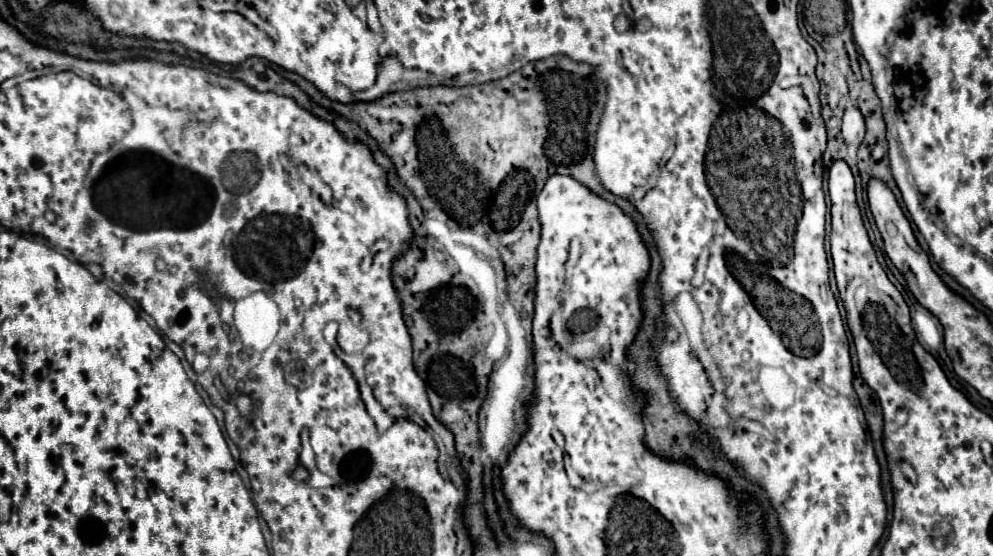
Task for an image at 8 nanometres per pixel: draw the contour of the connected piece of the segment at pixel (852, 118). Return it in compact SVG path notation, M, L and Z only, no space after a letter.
M847 106L843 116L843 138L851 148L857 148L865 136L865 120L859 108Z

